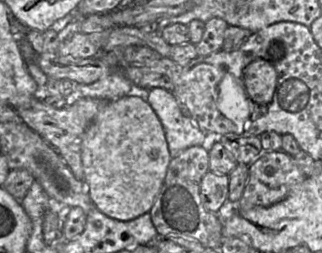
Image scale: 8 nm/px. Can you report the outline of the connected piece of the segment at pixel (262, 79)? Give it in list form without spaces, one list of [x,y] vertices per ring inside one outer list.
[[[257,59],[245,68],[244,86],[253,102],[268,105],[273,99],[276,85],[277,73],[268,61]]]

